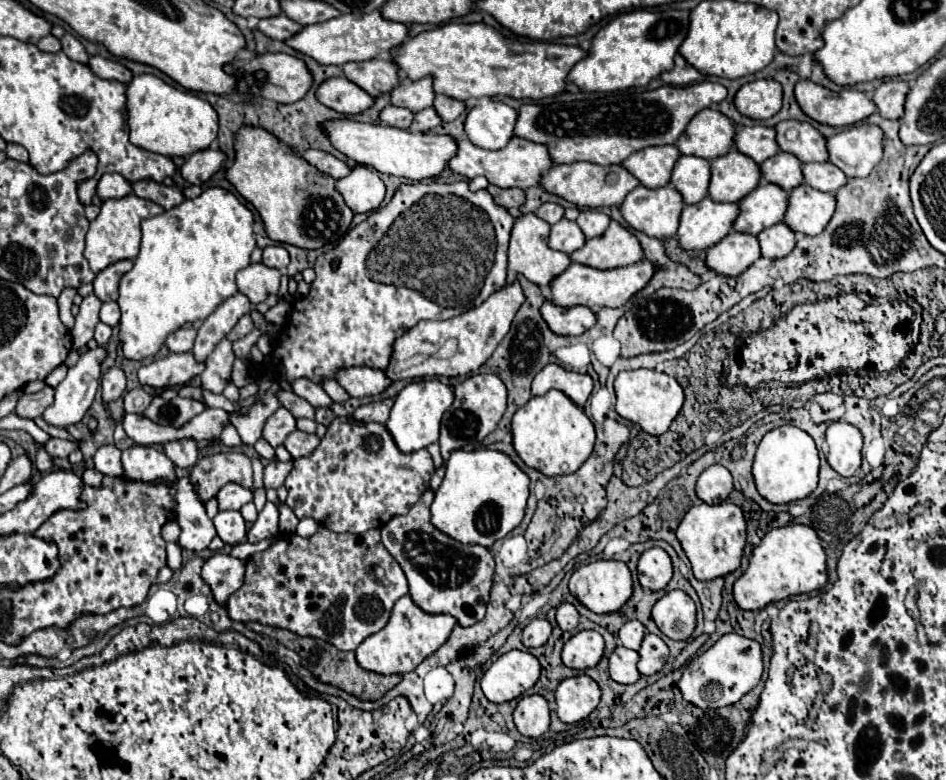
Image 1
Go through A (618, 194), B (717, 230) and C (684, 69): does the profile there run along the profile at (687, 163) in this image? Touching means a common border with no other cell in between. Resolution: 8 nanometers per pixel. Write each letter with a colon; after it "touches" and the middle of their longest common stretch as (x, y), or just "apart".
A: apart
B: touches (697, 202)
C: apart

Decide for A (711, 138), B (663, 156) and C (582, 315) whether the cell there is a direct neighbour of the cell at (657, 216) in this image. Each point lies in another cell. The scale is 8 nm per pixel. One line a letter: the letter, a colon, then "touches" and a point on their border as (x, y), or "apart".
A: apart
B: touches (654, 188)
C: apart

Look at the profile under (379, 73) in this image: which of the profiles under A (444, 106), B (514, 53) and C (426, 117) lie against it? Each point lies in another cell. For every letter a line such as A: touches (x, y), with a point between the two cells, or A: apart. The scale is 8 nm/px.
A: apart
B: touches (397, 64)
C: apart

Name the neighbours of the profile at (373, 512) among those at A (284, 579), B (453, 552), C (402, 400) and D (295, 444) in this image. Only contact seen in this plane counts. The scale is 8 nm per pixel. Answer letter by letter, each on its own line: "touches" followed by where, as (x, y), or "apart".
A: touches (348, 531)
B: touches (404, 513)
C: touches (397, 445)
D: touches (310, 453)

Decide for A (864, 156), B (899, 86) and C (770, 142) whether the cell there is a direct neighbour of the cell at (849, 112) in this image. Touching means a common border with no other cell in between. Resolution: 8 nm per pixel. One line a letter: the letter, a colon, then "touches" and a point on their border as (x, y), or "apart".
A: touches (853, 124)
B: touches (874, 103)
C: apart

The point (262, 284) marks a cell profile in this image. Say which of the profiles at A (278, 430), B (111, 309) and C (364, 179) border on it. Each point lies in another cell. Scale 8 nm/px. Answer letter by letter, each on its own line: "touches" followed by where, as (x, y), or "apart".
A: apart
B: apart
C: apart

